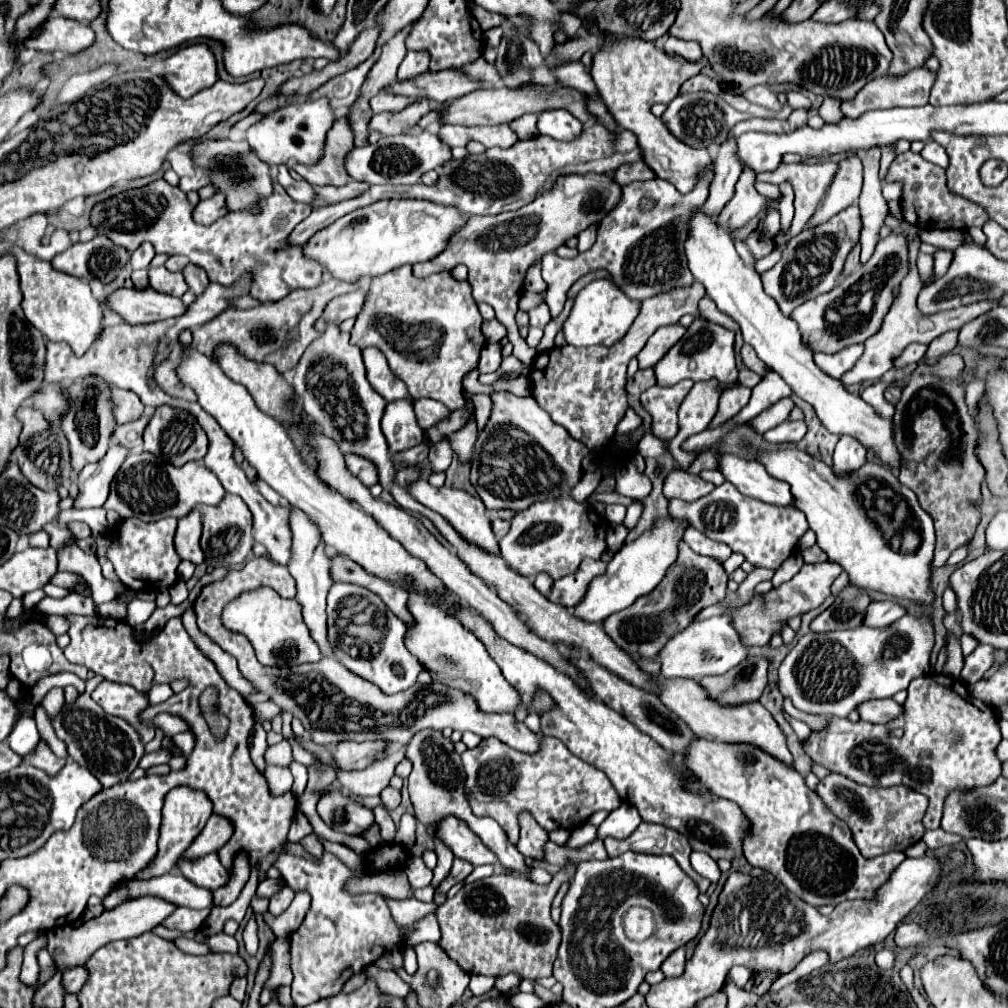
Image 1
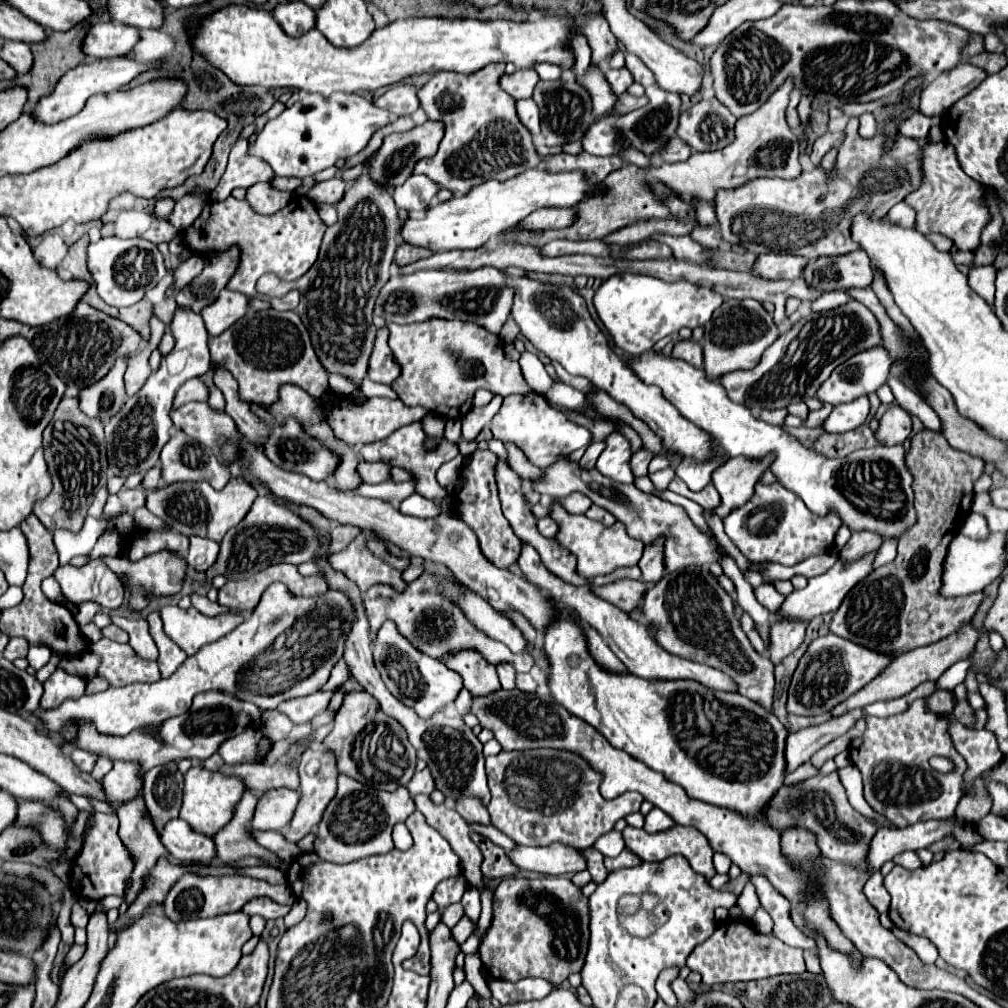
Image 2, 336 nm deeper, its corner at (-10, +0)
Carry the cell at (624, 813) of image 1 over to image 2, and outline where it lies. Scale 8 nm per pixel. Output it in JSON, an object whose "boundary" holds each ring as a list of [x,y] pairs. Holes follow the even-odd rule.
{"boundary":[[[653,808],[647,816],[645,816],[645,826],[643,830],[645,832],[661,832],[661,830],[667,830],[671,828],[675,822],[671,816],[667,816],[663,810],[659,808]]]}

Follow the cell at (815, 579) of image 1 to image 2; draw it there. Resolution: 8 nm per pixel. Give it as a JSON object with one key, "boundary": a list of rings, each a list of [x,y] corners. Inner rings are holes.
{"boundary":[[[853,532],[849,542],[839,550],[841,562],[853,562],[861,560],[861,556],[867,556],[869,552],[875,552],[881,546],[881,536],[873,532]]]}

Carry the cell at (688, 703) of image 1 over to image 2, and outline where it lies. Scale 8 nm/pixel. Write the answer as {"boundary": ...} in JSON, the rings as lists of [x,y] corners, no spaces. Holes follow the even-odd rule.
{"boundary":[[[523,542],[521,544],[521,554],[517,558],[517,566],[519,570],[523,572],[523,576],[535,584],[537,588],[541,588],[543,592],[547,592],[551,598],[555,598],[557,604],[565,606],[565,608],[571,608],[575,610],[591,628],[595,628],[603,640],[609,644],[609,648],[617,654],[617,658],[629,668],[631,674],[635,676],[641,676],[645,680],[697,680],[699,684],[707,686],[707,688],[713,688],[713,690],[723,690],[723,692],[737,692],[737,684],[733,684],[733,680],[729,680],[729,676],[725,676],[725,672],[717,670],[717,668],[711,668],[707,664],[699,664],[699,662],[693,662],[693,660],[685,660],[685,658],[679,658],[679,656],[673,656],[669,652],[665,652],[653,636],[649,636],[647,628],[639,622],[635,622],[627,612],[623,612],[621,608],[617,608],[615,604],[595,596],[589,586],[571,586],[571,584],[565,584],[561,578],[557,578],[555,574],[551,574],[543,562],[539,560],[539,554],[537,550]]]}

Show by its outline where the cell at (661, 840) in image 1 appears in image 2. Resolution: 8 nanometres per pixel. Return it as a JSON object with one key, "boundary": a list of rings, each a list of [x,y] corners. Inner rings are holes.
{"boundary":[[[675,824],[675,828],[669,828],[669,832],[657,832],[657,834],[647,834],[645,830],[627,826],[621,834],[623,834],[623,840],[625,840],[625,846],[645,862],[659,862],[659,860],[665,860],[671,854],[683,854],[689,860],[689,864],[695,872],[703,874],[707,880],[711,880],[715,876],[715,868],[713,868],[713,862],[711,862],[713,848],[709,846],[709,840],[705,840],[705,836],[701,832],[697,832],[697,828],[693,828],[693,826]]]}

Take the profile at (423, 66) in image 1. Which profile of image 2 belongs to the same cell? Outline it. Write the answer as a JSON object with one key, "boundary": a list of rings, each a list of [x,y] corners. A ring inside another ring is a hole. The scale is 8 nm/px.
{"boundary":[[[399,84],[391,90],[387,90],[381,98],[375,100],[375,106],[389,110],[397,116],[411,114],[419,108],[419,98],[417,98],[417,88],[413,84]]]}

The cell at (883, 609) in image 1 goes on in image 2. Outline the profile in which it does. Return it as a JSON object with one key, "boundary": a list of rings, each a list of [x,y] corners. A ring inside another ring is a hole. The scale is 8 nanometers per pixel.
{"boundary":[[[957,534],[949,544],[949,552],[943,564],[941,596],[967,596],[973,592],[983,592],[983,588],[991,584],[995,578],[999,578],[1005,568],[1003,542],[1005,542],[1005,534],[991,534],[983,542]]]}

